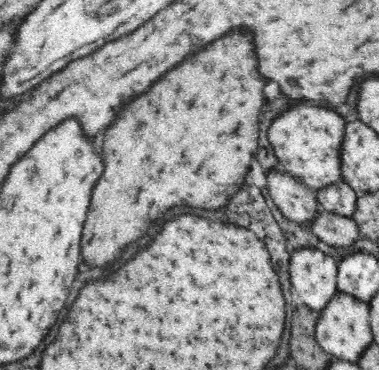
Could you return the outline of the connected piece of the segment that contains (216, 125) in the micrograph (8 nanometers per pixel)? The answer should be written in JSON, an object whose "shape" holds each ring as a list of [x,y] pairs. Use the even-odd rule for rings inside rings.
{"shape":[[[229,31],[223,39],[209,43],[203,51],[191,55],[163,79],[155,81],[149,91],[125,103],[123,111],[103,137],[105,171],[93,189],[91,209],[83,227],[81,253],[89,265],[105,265],[125,253],[129,243],[141,239],[147,229],[171,207],[219,209],[241,187],[249,171],[251,157],[257,151],[259,115],[263,107],[265,79],[257,71],[257,55],[251,35]]]}

